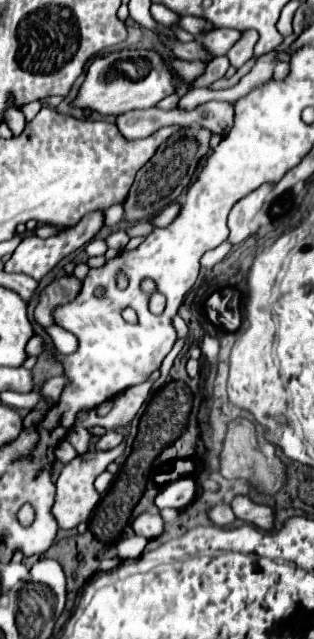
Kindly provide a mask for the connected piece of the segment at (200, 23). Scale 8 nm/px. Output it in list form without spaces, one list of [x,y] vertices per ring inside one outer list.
[[[182,16],[182,20],[178,22],[178,26],[176,26],[176,28],[186,30],[186,32],[190,32],[190,34],[198,36],[198,32],[200,32],[200,30],[204,30],[204,28],[208,28],[208,26],[210,26],[210,24],[208,24],[206,20],[200,20],[200,18],[194,18],[194,16]]]

